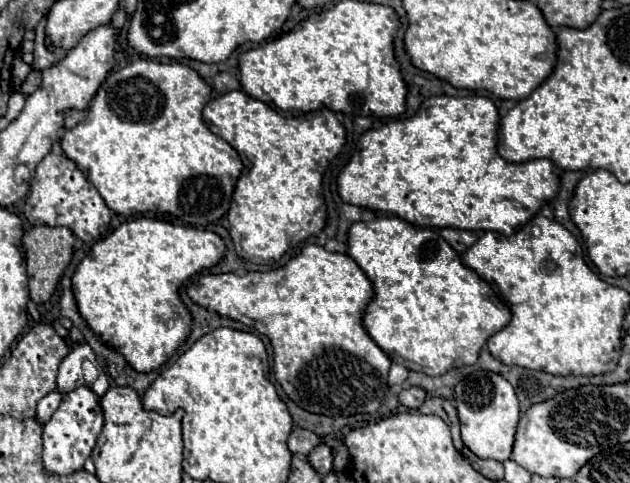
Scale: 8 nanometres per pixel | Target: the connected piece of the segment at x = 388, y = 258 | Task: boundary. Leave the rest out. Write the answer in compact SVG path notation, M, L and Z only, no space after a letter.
M398 217L358 221L348 233L348 253L374 283L376 295L364 315L364 327L368 335L394 363L400 363L410 371L444 375L454 367L476 363L478 353L486 345L488 337L504 329L512 319L508 305L496 297L492 287L480 279L476 271L462 263L460 255L434 229L416 227Z

